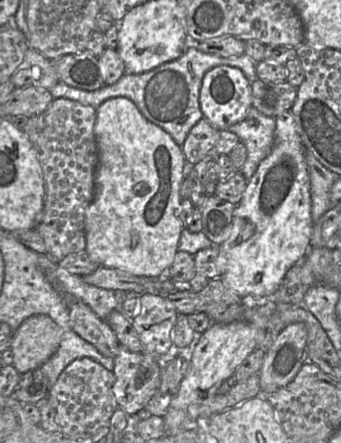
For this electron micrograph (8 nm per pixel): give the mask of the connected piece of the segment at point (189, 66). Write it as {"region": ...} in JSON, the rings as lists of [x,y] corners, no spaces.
{"region":[[[189,47],[174,61],[166,62],[141,74],[125,73],[116,83],[103,85],[97,90],[83,90],[59,81],[50,92],[53,99],[65,97],[93,107],[98,107],[105,100],[113,97],[127,97],[136,104],[149,121],[161,127],[182,147],[190,130],[204,117],[200,107],[200,90],[204,75],[217,66],[231,66],[239,68],[252,83],[258,79],[256,65],[257,63],[246,54],[240,57],[223,58]]]}

